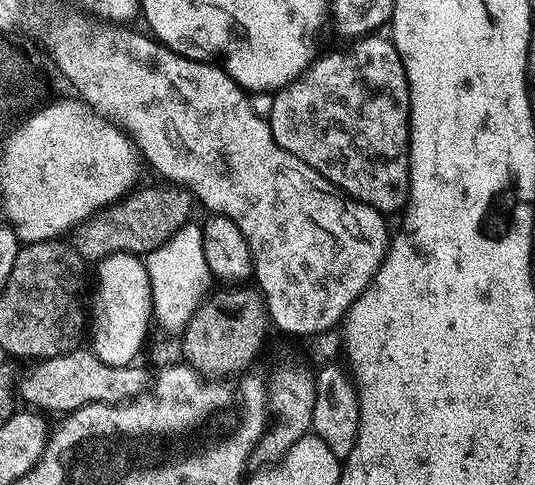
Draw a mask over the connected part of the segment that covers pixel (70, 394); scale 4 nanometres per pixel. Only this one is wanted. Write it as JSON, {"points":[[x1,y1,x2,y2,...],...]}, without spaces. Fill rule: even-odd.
{"points":[[83,347,65,355,36,360,32,365,35,366,19,381,19,397,27,404,24,406,35,411,48,409,51,413,66,415,86,405,114,405,138,397,149,385,146,371,138,369,138,364,109,367]]}

